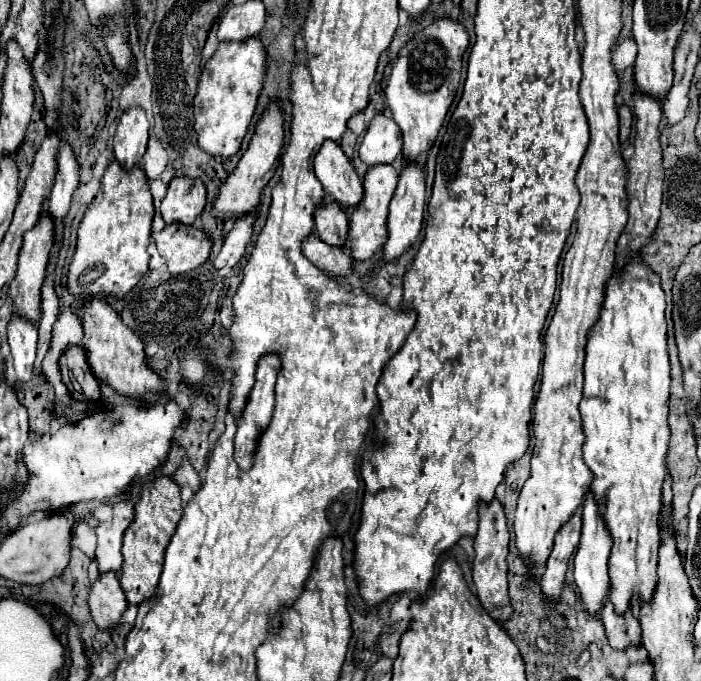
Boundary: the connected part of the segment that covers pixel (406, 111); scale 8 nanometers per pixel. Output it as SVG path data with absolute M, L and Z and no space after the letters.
M441 18L415 34L399 52L393 66L387 68L381 86L393 120L403 132L403 158L407 162L417 162L419 156L433 146L449 106L455 100L467 46L469 36L465 28L449 18Z

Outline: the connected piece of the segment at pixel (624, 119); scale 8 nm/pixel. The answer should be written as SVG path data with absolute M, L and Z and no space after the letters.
M627 104L619 106L619 120L621 120L621 142L625 142L629 138L631 124L633 124L633 114L631 114L631 108Z

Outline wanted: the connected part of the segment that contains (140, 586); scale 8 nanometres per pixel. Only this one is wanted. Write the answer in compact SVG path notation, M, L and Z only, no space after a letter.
M159 476L141 488L141 496L135 504L135 518L123 536L123 568L121 568L121 588L129 604L141 604L143 600L155 596L157 582L161 576L165 546L169 544L177 522L181 520L181 490L177 482L169 476Z

